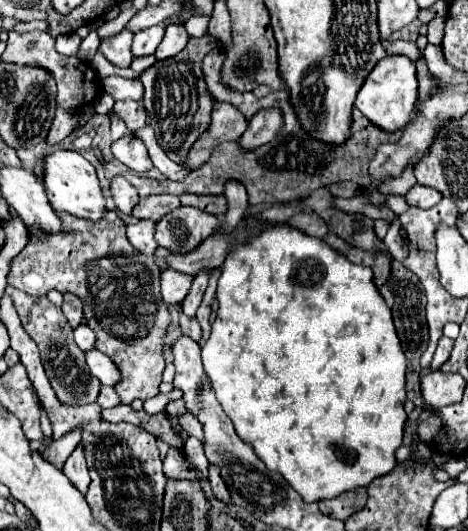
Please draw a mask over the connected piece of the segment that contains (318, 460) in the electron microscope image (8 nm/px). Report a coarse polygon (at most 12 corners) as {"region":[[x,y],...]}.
{"region":[[243,219],[203,369],[305,501],[397,465],[373,271]]}

